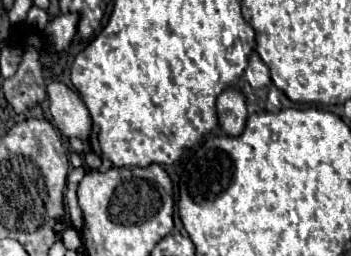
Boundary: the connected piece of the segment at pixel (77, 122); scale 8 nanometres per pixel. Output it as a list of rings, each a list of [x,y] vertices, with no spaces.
[[[51,82],[47,94],[51,116],[61,134],[87,140],[91,134],[91,116],[81,98],[61,82]]]

